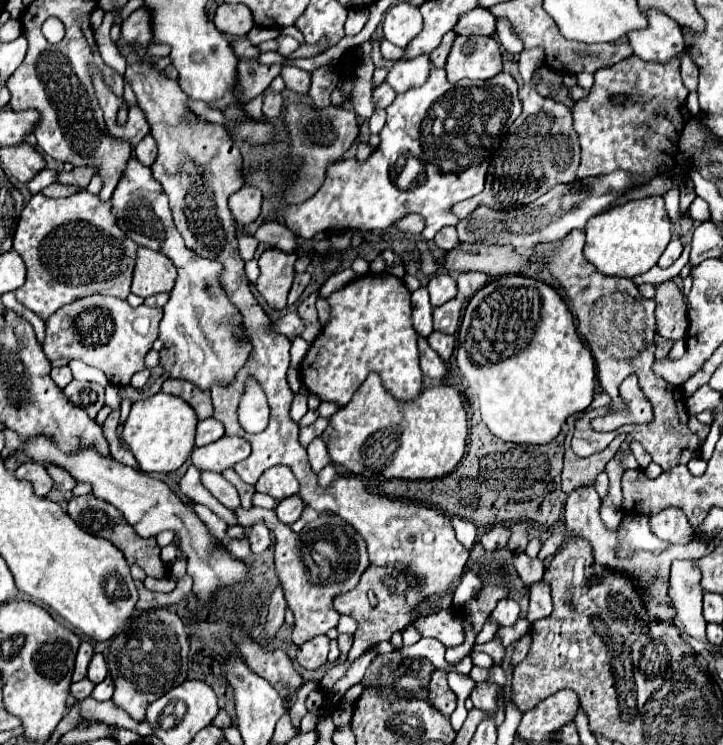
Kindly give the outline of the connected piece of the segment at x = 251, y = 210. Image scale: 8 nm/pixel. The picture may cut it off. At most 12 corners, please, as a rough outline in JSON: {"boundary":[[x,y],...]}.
{"boundary":[[243,186],[229,198],[239,226],[257,220],[261,190]]}

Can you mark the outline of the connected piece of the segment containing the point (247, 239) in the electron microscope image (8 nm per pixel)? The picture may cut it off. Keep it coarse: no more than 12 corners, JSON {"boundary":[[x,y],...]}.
{"boundary":[[249,234],[239,236],[239,254],[245,262],[253,260],[257,242]]}

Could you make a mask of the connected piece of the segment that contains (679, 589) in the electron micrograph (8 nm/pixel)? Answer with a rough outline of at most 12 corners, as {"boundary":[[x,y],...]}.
{"boundary":[[671,564],[671,598],[683,630],[707,642],[701,572]]}

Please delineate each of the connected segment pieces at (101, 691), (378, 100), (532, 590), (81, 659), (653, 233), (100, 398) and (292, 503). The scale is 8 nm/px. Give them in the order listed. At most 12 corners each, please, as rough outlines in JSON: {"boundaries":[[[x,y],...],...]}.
{"boundaries":[[[107,676],[95,686],[91,696],[95,700],[111,700],[113,680]],[[383,82],[373,90],[377,108],[387,108],[395,100],[395,90]],[[539,580],[529,586],[527,620],[553,612],[551,586]],[[83,640],[75,660],[73,682],[87,676],[93,646]],[[661,196],[587,222],[585,258],[607,276],[653,268],[671,240]],[[73,380],[65,396],[95,418],[105,404],[103,386]],[[299,496],[277,502],[275,512],[283,524],[301,516],[305,502]]]}

